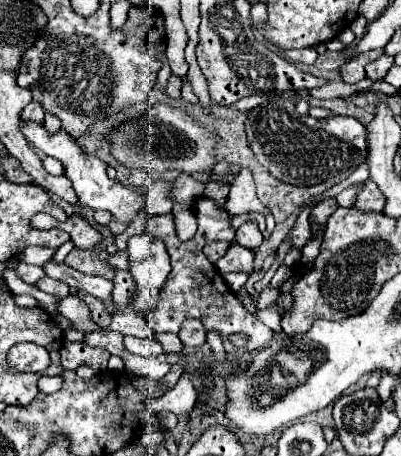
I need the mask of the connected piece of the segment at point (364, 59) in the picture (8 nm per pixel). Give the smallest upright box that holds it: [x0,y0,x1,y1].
[340,50,384,84]

